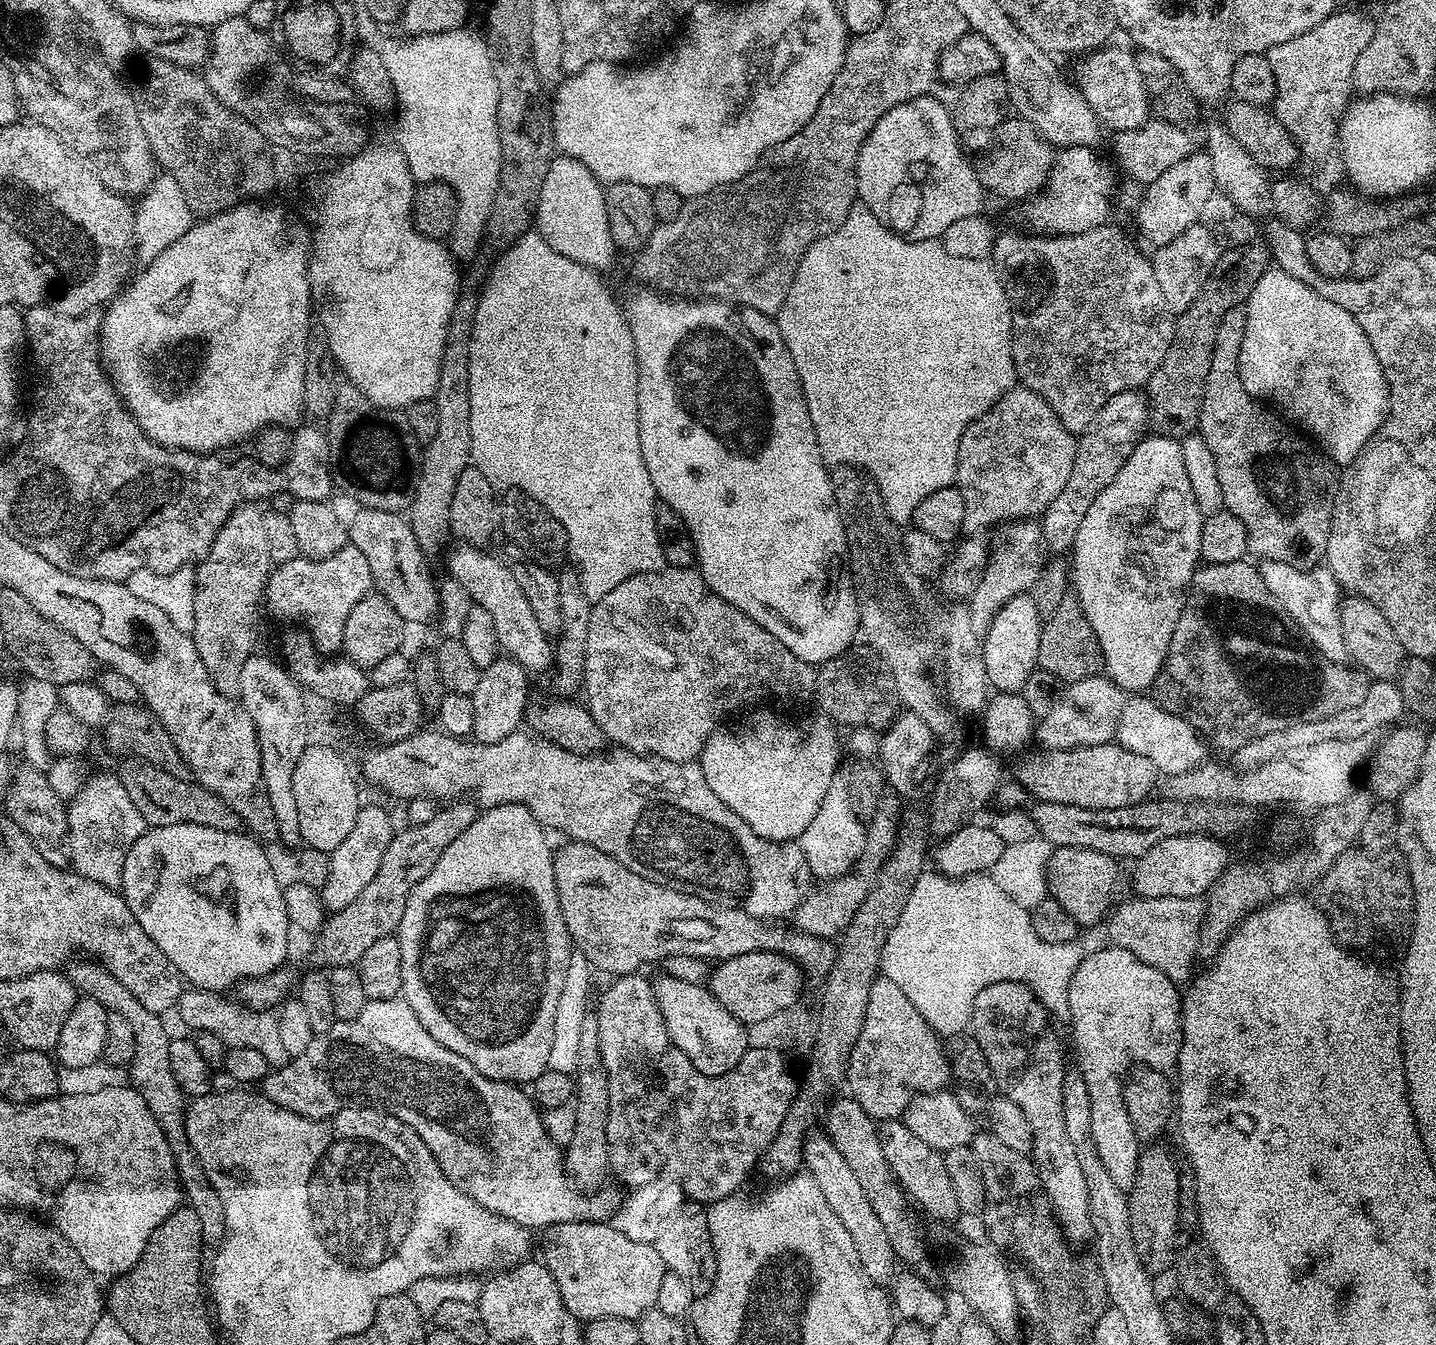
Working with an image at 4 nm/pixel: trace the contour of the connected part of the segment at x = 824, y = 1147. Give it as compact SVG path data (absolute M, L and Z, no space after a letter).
M809 1135L804 1142L803 1167L818 1186L818 1190L822 1190L826 1206L830 1206L830 1210L838 1214L838 1222L846 1226L846 1234L850 1234L850 1242L854 1242L854 1250L860 1255L860 1264L864 1267L866 1275L875 1284L887 1285L898 1268L896 1255L890 1246L890 1238L886 1238L886 1230L882 1230L882 1222L878 1222L878 1214L874 1214L874 1206L870 1206L870 1201L866 1199L866 1194L862 1191L856 1175L851 1172L846 1158L838 1154L834 1142L830 1142L827 1135L816 1135Z

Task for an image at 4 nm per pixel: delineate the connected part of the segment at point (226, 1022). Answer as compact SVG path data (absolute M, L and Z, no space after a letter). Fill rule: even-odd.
M195 986L180 993L178 1013L180 1020L186 1027L192 1028L193 1033L209 1032L222 1038L228 1048L249 1048L258 1050L266 1058L266 1062L273 1069L288 1063L290 1057L282 1038L278 1035L278 1022L271 1011L255 1012L252 1008L245 1008L235 999L225 999L226 996L218 992L209 992Z

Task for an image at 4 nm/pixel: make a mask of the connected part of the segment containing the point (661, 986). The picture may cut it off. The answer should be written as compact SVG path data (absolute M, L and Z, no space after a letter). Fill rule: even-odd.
M661 974L657 980L651 981L651 985L669 1040L678 1050L682 1050L682 1054L686 1054L686 1058L690 1058L699 1072L707 1076L721 1076L738 1066L750 1047L749 1029L734 1018L734 1014L730 1014L722 1002L718 1002L718 998L714 998L704 984L682 982L673 976Z

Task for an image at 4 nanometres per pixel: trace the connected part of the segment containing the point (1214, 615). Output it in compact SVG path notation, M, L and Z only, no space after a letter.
M1242 559L1238 562L1204 564L1197 567L1196 572L1192 575L1187 601L1178 618L1178 626L1170 638L1164 665L1154 685L1155 699L1166 711L1185 720L1190 727L1200 733L1211 747L1213 744L1216 748L1229 748L1229 750L1246 746L1246 742L1254 742L1254 738L1262 738L1262 734L1267 732L1282 730L1302 722L1318 722L1318 718L1330 718L1330 714L1338 714L1338 710L1350 710L1350 706L1358 706L1358 702L1362 702L1362 698L1366 698L1366 690L1370 683L1369 677L1363 671L1357 670L1347 663L1328 661L1326 657L1307 647L1300 648L1299 642L1296 641L1297 633L1294 631L1293 625L1283 615L1275 616L1272 613L1272 608L1277 607L1276 599L1266 590L1266 582L1260 577L1259 567L1255 563L1252 563L1253 565L1248 563L1247 559Z

